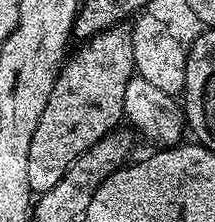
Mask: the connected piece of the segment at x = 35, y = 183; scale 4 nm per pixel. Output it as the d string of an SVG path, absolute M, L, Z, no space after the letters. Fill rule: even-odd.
M129 28L106 29L79 45L82 46L75 53L73 50L59 69L52 95L48 95L48 103L44 103L44 115L40 115L40 123L36 123L36 132L28 147L28 187L34 195L56 187L56 183L64 179L64 171L68 171L92 143L115 132L119 128L118 121L123 120L124 87L128 87L128 79L135 76Z

